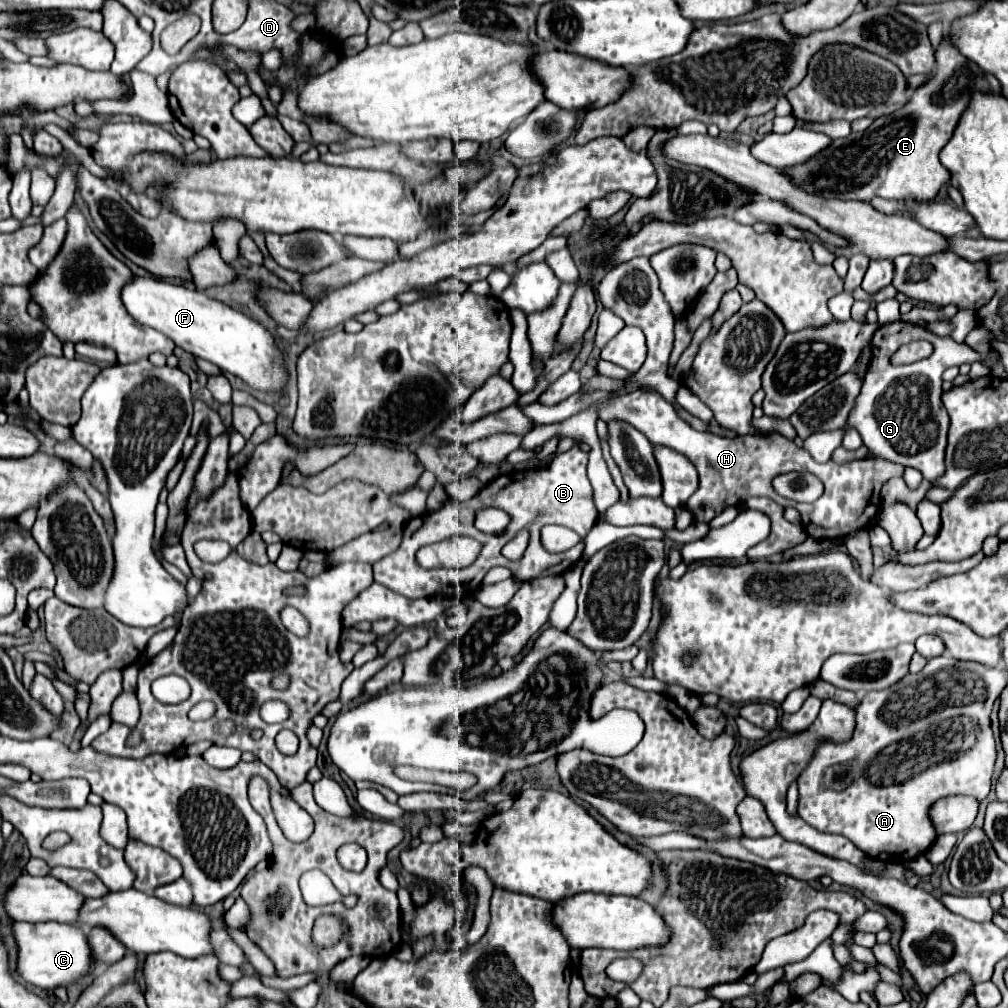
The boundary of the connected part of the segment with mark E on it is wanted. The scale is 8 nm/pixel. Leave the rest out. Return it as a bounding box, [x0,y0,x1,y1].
[790,36,990,202]

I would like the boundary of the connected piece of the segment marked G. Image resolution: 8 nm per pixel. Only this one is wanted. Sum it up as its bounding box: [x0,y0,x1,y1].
[850,320,980,482]

